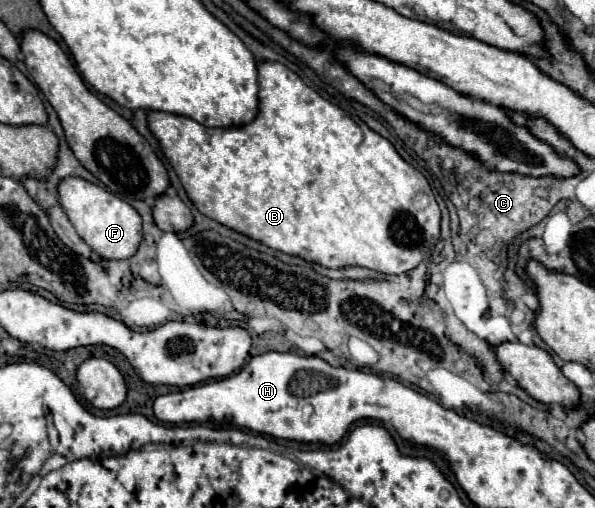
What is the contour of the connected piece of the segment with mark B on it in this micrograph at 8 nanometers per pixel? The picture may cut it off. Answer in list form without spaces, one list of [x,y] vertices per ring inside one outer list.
[[[259,62],[257,68],[259,68],[259,114],[247,126],[205,128],[185,116],[175,116],[175,114],[167,114],[167,112],[149,112],[149,128],[155,134],[155,138],[161,142],[161,148],[163,148],[167,160],[179,174],[179,180],[181,180],[183,188],[187,190],[189,198],[193,200],[193,204],[197,206],[197,210],[201,214],[205,214],[207,218],[211,218],[239,234],[245,234],[273,250],[279,250],[289,256],[301,256],[309,262],[317,262],[323,268],[361,266],[361,268],[369,268],[369,270],[375,270],[381,274],[405,274],[405,272],[417,268],[423,260],[427,260],[433,254],[435,244],[441,236],[441,208],[439,208],[425,176],[419,170],[415,170],[411,164],[407,164],[397,154],[397,150],[393,148],[393,144],[389,140],[385,140],[383,136],[373,132],[359,118],[349,118],[339,106],[321,98],[313,88],[309,88],[287,66],[283,66],[279,62]]]

